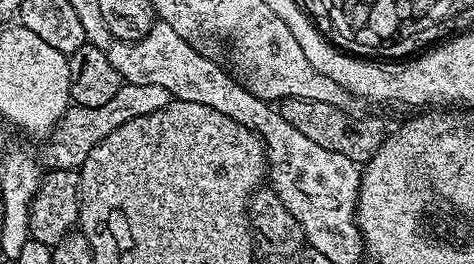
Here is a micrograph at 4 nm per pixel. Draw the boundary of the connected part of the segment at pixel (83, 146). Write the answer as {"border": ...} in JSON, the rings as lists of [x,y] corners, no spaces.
{"border":[[[122,84],[121,89],[115,95],[115,99],[110,99],[108,103],[103,103],[103,107],[83,107],[73,105],[64,115],[56,129],[51,134],[49,145],[49,165],[58,169],[80,170],[81,164],[91,155],[91,151],[115,127],[123,127],[123,123],[130,121],[132,117],[142,117],[151,115],[151,111],[159,111],[167,107],[171,100],[171,93],[163,85],[130,85]]]}

